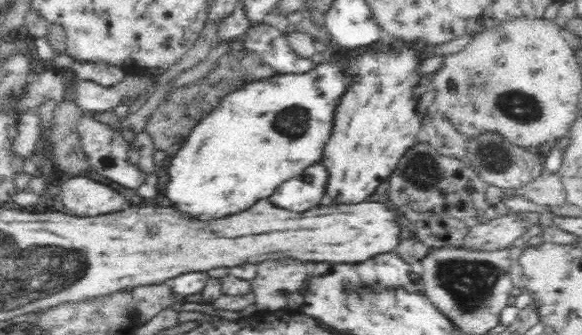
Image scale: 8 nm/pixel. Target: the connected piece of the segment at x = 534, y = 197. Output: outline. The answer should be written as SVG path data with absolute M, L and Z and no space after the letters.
M541 172L536 178L530 179L523 185L505 190L503 196L508 200L518 196L534 204L556 208L565 203L566 190L557 173Z

